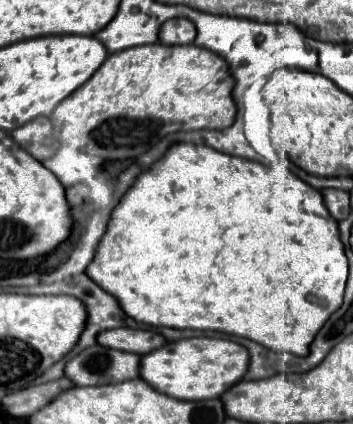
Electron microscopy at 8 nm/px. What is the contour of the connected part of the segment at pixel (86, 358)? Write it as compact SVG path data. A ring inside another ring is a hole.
M96 344L92 348L86 348L84 352L80 352L76 358L72 358L66 364L64 372L76 386L102 386L102 384L126 382L126 380L140 378L140 356L130 354L130 352L102 348L100 344Z

